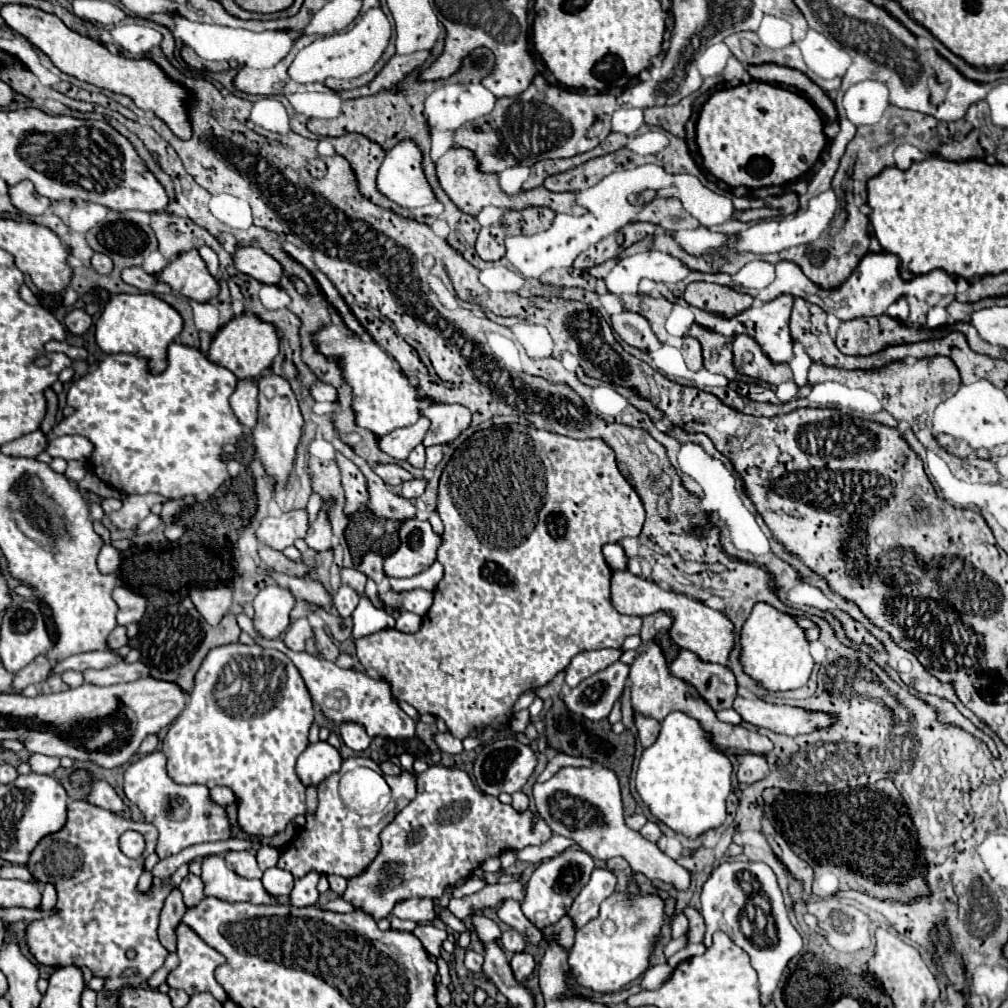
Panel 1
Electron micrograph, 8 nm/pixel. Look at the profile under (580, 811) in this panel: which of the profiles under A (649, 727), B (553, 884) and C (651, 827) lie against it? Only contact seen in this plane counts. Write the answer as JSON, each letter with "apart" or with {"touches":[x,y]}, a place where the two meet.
{"A":"apart","B":{"touches":[588,853]},"C":{"touches":[647,838]}}

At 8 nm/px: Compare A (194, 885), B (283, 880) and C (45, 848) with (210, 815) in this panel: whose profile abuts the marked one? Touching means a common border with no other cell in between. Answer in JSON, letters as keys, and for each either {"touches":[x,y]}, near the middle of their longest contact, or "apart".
{"A":"apart","B":"apart","C":{"touches":[157,832]}}

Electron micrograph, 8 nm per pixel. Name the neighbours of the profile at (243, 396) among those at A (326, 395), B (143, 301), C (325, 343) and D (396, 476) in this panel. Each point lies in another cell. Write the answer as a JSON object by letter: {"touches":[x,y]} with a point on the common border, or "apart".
{"A":"apart","B":"apart","C":"apart","D":"apart"}

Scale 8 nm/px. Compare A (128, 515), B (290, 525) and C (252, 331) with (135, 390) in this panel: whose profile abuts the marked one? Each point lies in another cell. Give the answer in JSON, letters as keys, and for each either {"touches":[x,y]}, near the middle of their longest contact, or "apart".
{"A":{"touches":[150,492]},"B":"apart","C":{"touches":[223,366]}}

